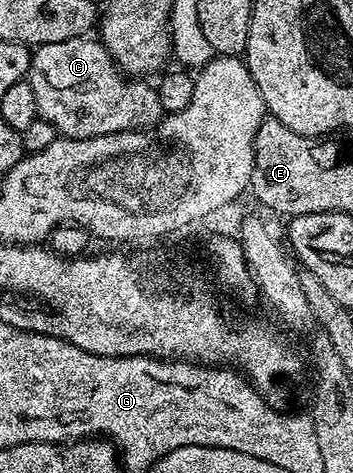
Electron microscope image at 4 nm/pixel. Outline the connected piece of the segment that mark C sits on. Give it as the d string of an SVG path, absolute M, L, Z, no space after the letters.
M88 36L76 37L32 50L27 80L35 91L38 118L55 126L60 136L75 139L121 133L124 129L145 131L160 125L163 110L156 88L148 85L148 80L130 79L118 69L100 40L89 40Z

